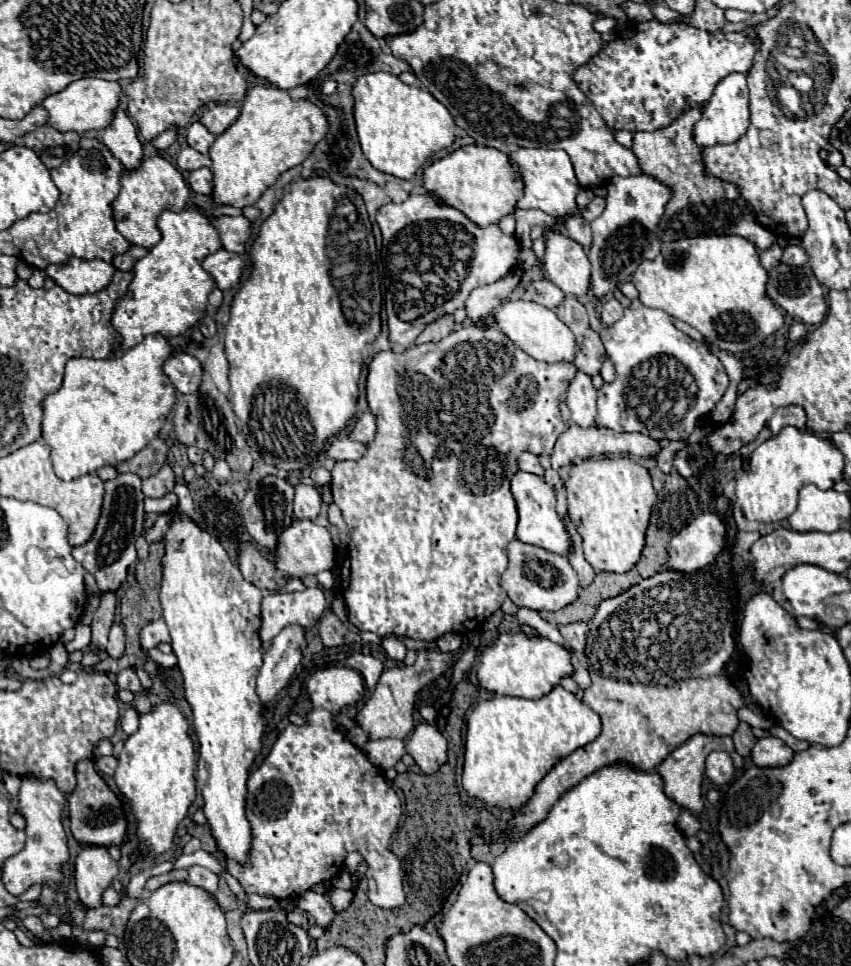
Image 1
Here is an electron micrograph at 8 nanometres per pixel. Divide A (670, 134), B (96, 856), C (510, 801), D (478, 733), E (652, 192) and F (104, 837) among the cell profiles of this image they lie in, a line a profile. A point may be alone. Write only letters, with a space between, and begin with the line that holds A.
A
B
C D
E
F

